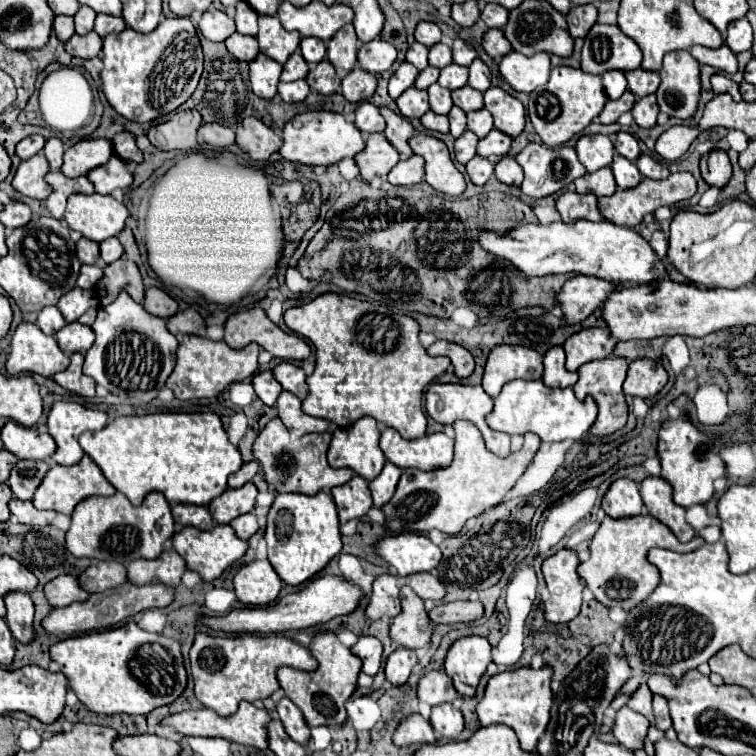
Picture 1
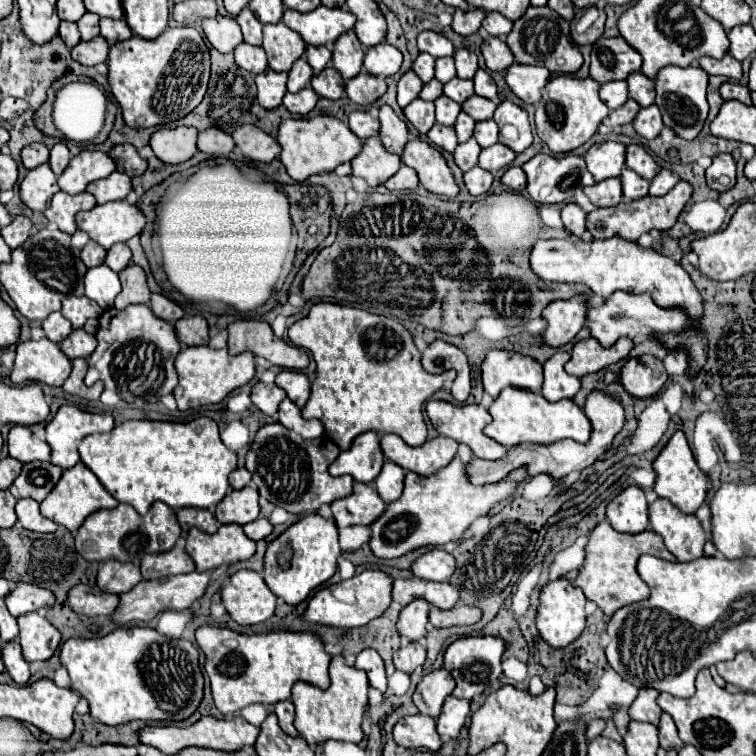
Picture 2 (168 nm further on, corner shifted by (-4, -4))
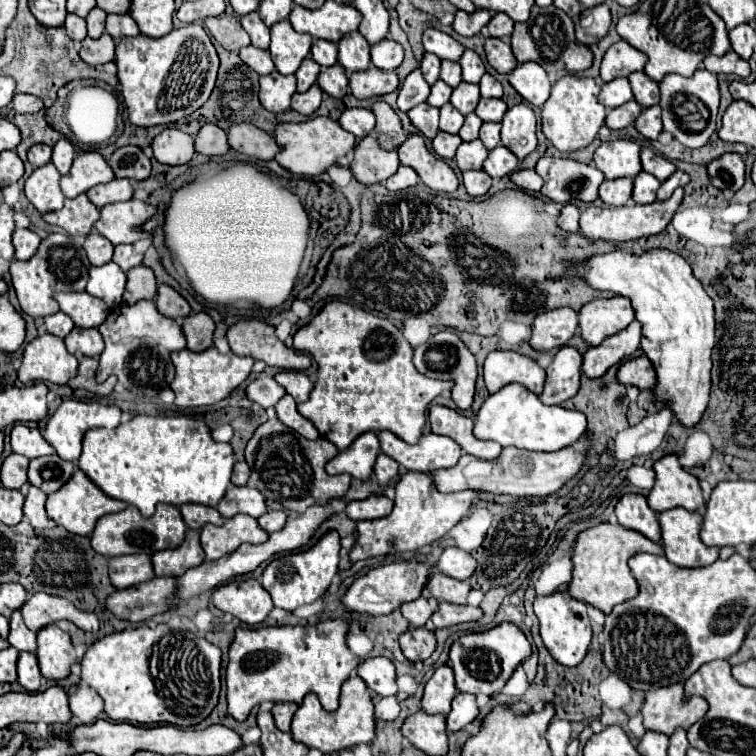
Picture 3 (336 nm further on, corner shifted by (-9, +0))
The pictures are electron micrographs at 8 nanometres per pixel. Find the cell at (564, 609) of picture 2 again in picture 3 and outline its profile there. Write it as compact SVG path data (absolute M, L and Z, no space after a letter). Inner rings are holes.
M557 592L557 594L545 594L541 598L535 598L533 610L539 620L539 632L543 644L547 646L551 656L563 666L577 666L585 658L587 648L591 644L591 624L587 616L587 604L571 598L567 592Z

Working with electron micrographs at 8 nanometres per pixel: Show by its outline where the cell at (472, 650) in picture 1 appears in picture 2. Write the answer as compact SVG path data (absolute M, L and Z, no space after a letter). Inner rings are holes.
M466 636L454 640L444 654L444 670L452 674L456 680L454 696L472 700L472 696L482 694L492 682L496 682L502 674L502 654L506 652L506 642L498 636Z

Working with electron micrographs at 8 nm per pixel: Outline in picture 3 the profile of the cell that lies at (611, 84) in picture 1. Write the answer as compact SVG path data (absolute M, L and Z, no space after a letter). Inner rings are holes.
M617 78L613 82L607 82L601 86L601 94L599 94L599 102L603 106L607 106L609 110L629 102L633 96L631 96L631 86L629 86L629 80L627 78Z

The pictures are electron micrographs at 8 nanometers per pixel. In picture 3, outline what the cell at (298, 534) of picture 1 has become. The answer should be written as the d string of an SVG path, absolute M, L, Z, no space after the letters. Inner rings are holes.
M329 530L309 550L301 550L291 556L281 556L269 562L263 572L261 584L271 594L273 604L285 610L295 610L303 604L311 604L317 598L321 598L339 570L339 550L341 550L339 534L337 530Z

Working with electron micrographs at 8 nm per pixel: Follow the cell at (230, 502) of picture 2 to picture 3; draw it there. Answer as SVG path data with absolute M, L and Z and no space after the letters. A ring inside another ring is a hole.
M231 486L225 498L221 498L217 510L225 518L233 518L235 514L247 514L247 516L259 518L267 512L265 498L257 488L251 488L251 486Z

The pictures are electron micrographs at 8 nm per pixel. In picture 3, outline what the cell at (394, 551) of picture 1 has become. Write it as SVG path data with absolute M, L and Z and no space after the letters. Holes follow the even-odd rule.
M445 548L443 554L439 556L435 568L437 568L437 572L451 576L455 580L467 580L475 572L477 562L473 560L473 556L469 552L463 552L459 548Z

